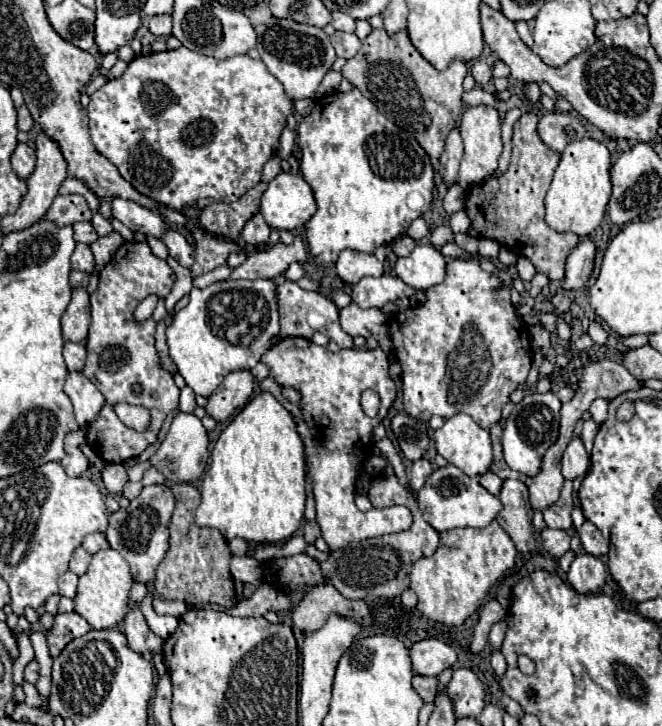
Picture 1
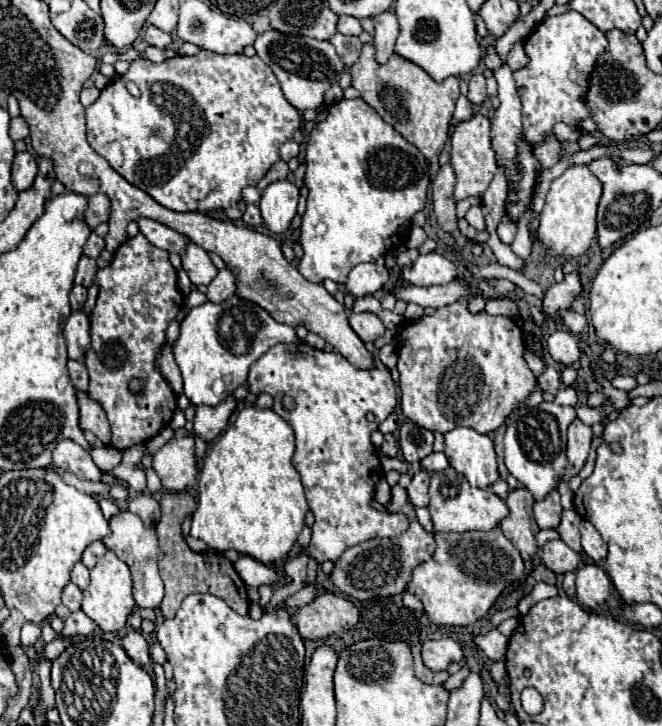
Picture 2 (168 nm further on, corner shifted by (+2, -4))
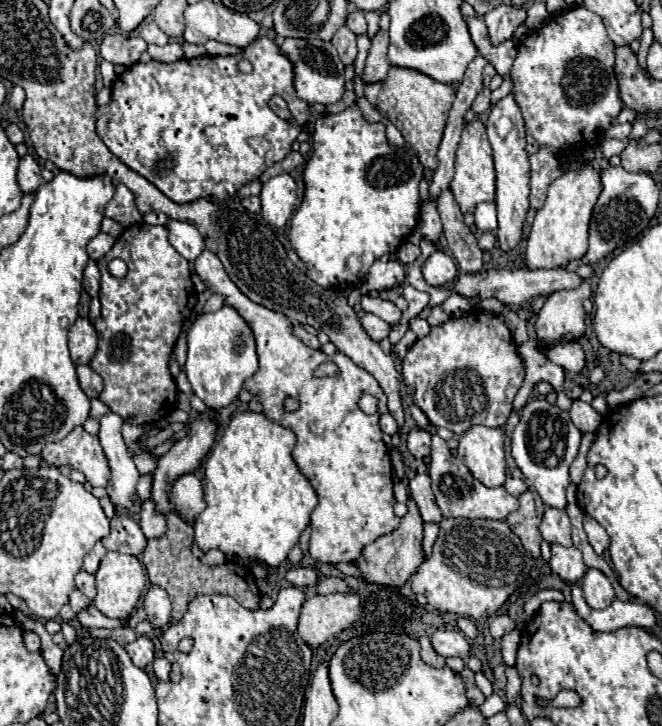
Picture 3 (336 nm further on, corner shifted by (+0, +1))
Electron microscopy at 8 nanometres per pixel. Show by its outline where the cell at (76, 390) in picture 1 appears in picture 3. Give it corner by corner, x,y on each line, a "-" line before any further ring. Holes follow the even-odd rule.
106,414
100,418
100,444
104,448
104,454
110,464
110,482
106,486
110,500
118,508
130,508
132,496
136,492
138,482
138,470
134,466
134,460
122,440
122,420
116,414

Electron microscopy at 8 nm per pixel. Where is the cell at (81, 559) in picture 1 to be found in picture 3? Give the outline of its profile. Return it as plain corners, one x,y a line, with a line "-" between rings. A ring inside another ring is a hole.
80,570
80,572
76,574
76,588
80,588
90,600
94,600
96,588
94,588
94,576
92,576
92,574

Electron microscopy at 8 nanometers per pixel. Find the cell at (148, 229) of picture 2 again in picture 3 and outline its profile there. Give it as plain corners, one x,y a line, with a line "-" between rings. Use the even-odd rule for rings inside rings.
168,220
166,224
170,244
182,254
186,260
194,260
204,250
204,236
198,232
196,226
180,220

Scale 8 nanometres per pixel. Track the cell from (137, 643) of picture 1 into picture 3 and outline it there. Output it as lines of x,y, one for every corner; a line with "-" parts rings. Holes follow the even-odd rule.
138,636
132,644
126,646
126,652
130,654
132,662
138,668
146,668
154,660
154,644
152,644
152,640
148,636

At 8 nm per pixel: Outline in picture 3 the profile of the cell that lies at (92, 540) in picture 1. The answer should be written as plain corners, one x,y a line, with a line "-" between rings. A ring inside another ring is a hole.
96,542
94,546
92,546
92,550
84,556
84,570
86,572
90,572
90,574
96,574
96,570
98,570
98,564
100,564
100,560
104,558
104,554
106,554
108,550
104,548
104,544
102,542

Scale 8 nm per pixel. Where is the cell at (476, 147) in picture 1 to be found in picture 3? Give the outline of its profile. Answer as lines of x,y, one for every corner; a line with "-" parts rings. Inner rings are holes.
480,120
468,122
462,130
462,140
456,152
456,174
450,182
450,190
454,192
454,198
462,212
472,212
476,204
480,202
494,202
496,192
496,176
492,168
492,148
486,138
486,128

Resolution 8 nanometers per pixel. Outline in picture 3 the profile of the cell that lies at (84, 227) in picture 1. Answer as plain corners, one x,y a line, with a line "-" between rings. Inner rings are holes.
104,232
96,234
96,236
88,242
88,246
86,246
88,256
94,258
94,260
100,260
100,258
102,258
110,248
112,248
114,242
116,242
116,240
114,240
110,234
104,234

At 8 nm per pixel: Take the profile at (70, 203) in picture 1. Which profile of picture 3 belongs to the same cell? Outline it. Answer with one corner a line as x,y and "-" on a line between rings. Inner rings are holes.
116,184
116,192
112,200
106,204
104,214
106,218
112,218
114,222
122,224
124,228
142,222
142,214
134,206
134,196
124,184

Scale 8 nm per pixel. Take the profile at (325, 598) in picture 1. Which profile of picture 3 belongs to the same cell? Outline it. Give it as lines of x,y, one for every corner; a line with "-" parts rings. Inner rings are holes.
316,594
302,606
298,634
308,646
320,646
358,620
360,598
356,594

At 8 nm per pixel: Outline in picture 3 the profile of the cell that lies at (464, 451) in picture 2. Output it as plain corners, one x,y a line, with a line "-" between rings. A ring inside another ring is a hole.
470,426
458,436
458,458
484,486
502,486
506,478
504,434
496,428

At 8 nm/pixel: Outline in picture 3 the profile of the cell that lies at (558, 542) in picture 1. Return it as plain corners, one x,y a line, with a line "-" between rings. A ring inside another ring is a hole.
552,544
550,568
564,582
578,582
586,572
586,564
582,562
582,552
574,546
566,548
566,546
560,546
560,544

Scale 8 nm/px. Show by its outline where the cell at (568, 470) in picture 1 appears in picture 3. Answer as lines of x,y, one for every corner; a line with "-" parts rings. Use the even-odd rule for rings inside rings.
574,400
570,408
570,418
580,432
596,432
602,422
602,414
598,414
590,404
582,400

